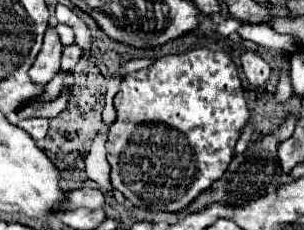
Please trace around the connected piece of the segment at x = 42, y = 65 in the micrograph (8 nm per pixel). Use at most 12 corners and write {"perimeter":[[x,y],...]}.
{"perimeter":[[48,28],[30,78],[48,84],[60,70],[60,36]]}

